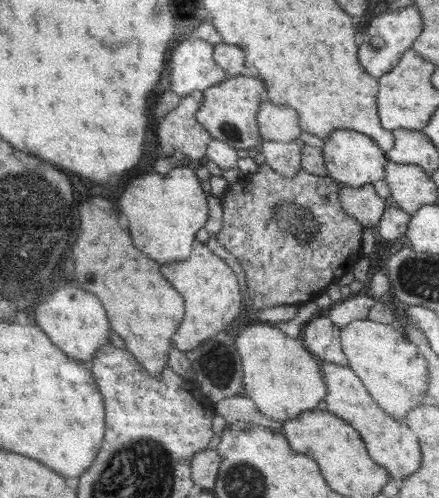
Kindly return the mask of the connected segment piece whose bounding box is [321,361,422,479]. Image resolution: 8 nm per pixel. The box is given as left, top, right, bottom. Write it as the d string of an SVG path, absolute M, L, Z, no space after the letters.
M324 361L321 362L321 373L328 388L324 398L327 410L344 419L359 432L361 439L366 442L370 458L396 479L414 474L421 465L421 448L417 436L406 423L386 414L350 367Z

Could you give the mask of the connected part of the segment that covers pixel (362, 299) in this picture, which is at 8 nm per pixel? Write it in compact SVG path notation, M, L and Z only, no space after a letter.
M352 294L351 297L335 303L334 308L330 309L329 320L340 329L351 321L365 320L376 301L374 296Z

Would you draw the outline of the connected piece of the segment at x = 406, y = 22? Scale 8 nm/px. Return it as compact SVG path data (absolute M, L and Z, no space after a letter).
M412 3L398 12L386 12L380 14L376 18L372 18L372 22L368 24L364 36L362 36L362 44L358 46L358 60L362 64L362 68L372 74L372 78L381 78L384 74L392 71L394 66L402 59L403 53L409 50L418 35L422 32L423 20L418 7Z

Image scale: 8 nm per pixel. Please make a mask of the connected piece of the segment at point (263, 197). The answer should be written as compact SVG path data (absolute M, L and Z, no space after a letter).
M266 163L256 173L241 174L235 184L228 184L222 199L223 222L216 240L238 258L246 272L248 294L254 308L264 310L282 304L305 304L316 300L329 284L351 272L362 257L364 227L346 214L339 201L340 185L329 176L308 174L299 168L294 178L282 177Z

